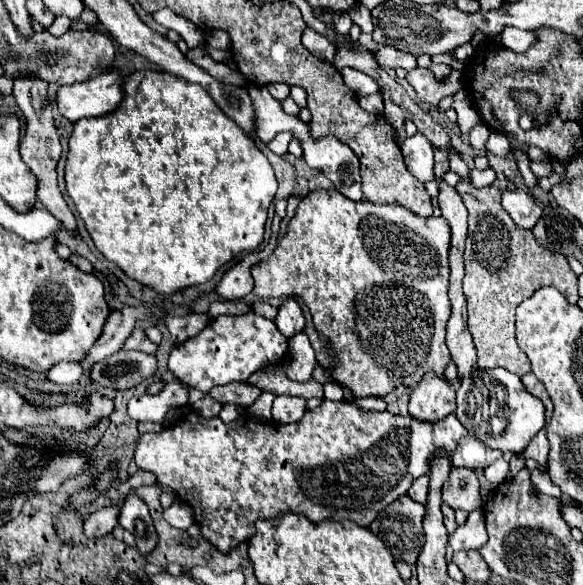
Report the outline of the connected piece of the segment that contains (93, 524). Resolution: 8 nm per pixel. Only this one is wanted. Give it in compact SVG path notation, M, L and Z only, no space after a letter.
M119 502L117 506L105 506L105 508L97 510L97 512L93 512L91 516L87 516L87 520L85 520L85 534L89 538L101 538L101 536L109 534L115 528L115 524L117 524L121 504L123 502Z

